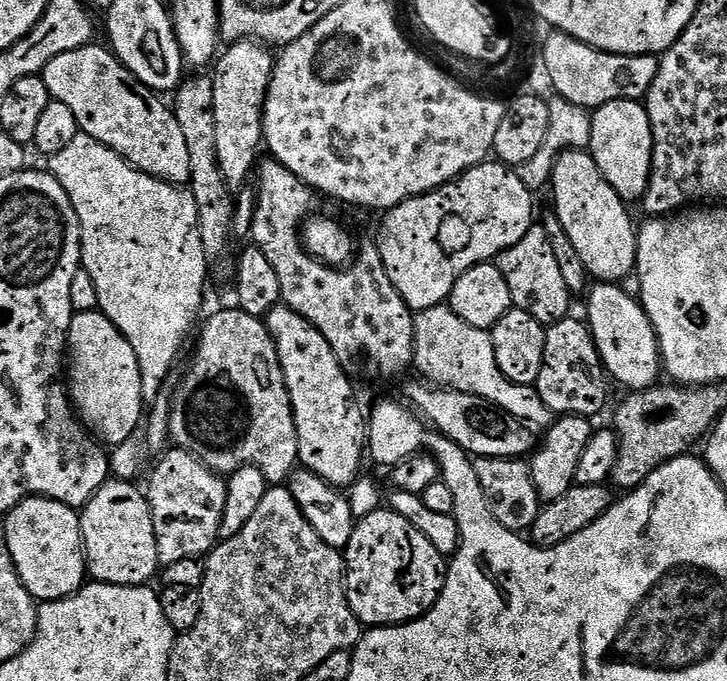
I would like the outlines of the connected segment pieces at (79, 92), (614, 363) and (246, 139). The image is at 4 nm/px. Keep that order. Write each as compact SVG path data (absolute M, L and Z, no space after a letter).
M89 46L58 54L58 58L54 58L44 67L42 75L52 98L62 102L62 106L70 106L74 118L78 118L78 126L83 135L102 142L124 157L129 164L133 164L138 171L145 172L156 180L164 180L167 184L187 185L191 178L190 155L175 111L169 105L167 108L160 101L163 99L141 80L136 80L128 67L116 57L115 52L107 47L96 47Z
M600 282L595 286L596 289L593 287L587 293L586 323L592 330L604 370L615 383L617 380L622 387L628 388L626 390L644 392L659 381L656 379L660 372L662 376L662 355L656 327L652 325L639 299L635 295L627 296L619 283Z
M235 41L225 49L225 52L217 59L212 74L212 85L214 86L214 120L217 131L215 147L218 156L218 166L221 167L222 178L226 186L232 190L240 190L248 179L253 179L261 159L263 143L263 118L265 96L269 90L270 78L273 74L275 64L273 53L267 47L257 41Z

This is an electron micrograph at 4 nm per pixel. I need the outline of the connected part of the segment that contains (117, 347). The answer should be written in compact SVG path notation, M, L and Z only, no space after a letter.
M99 310L78 312L73 315L68 331L70 359L66 364L66 387L72 407L85 428L101 445L115 446L137 435L146 416L142 394L142 374L134 346Z

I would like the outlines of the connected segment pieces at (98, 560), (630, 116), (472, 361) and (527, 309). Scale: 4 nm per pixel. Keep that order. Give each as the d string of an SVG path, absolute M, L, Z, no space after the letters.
M109 479L94 493L91 500L84 505L79 513L80 535L84 538L84 554L86 557L86 572L93 581L102 584L121 584L122 586L144 586L161 567L158 558L158 542L154 538L154 522L152 511L148 505L147 495L136 489L135 483Z
M615 100L614 102L603 104L592 116L592 138L588 150L602 174L615 192L623 198L625 202L639 201L645 194L652 177L653 162L653 140L648 140L648 132L651 130L647 107L635 100Z
M447 306L427 308L416 316L414 364L417 369L420 367L420 372L424 375L421 377L433 385L450 388L453 392L474 394L532 426L548 426L553 423L554 414L546 406L546 402L542 402L535 387L515 384L504 377L494 358L491 335L483 328L462 322L462 318L458 318L458 314L454 314Z
M533 226L512 248L500 253L498 267L502 270L502 278L506 278L506 286L510 286L510 298L513 305L521 308L526 314L530 314L539 324L551 326L563 320L573 311L572 300L574 294L566 286L566 278L562 278L562 266L558 266L558 258L554 254L552 237L542 226Z

